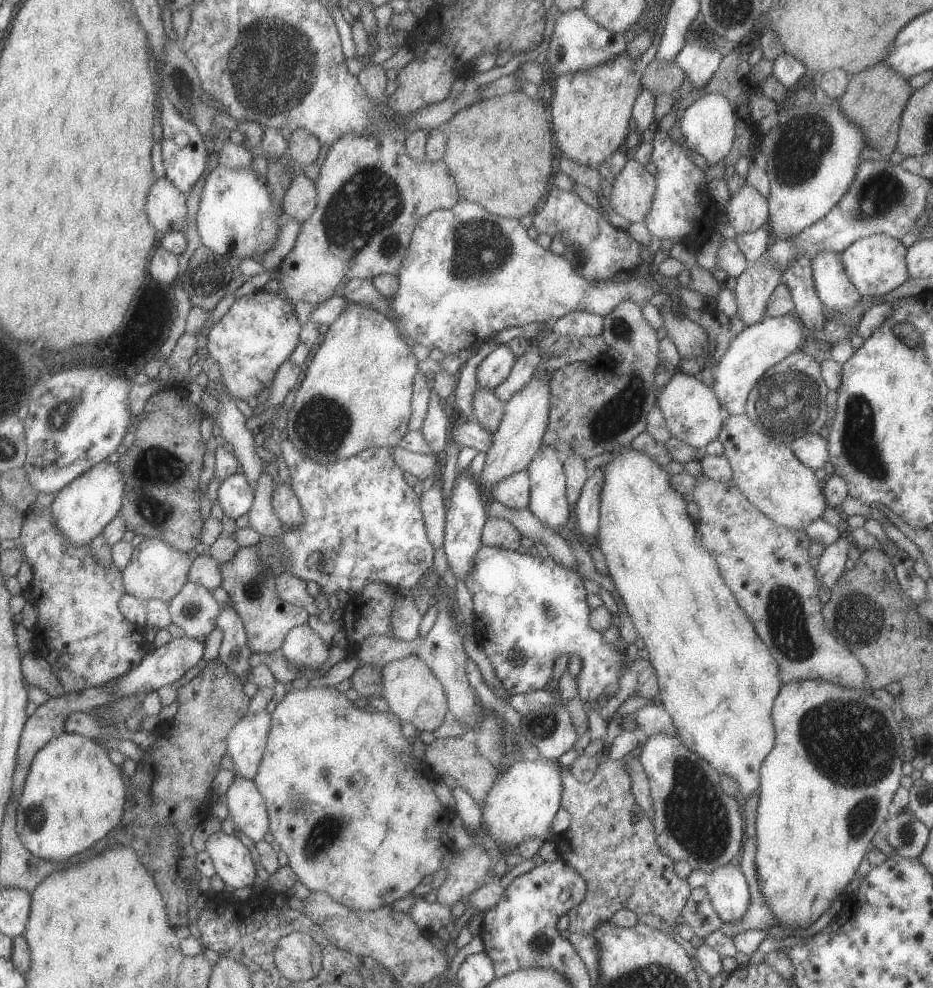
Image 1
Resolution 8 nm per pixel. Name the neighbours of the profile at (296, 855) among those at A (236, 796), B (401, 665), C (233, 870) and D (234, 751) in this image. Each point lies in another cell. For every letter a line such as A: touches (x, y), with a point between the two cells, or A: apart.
A: touches (263, 802)
B: touches (394, 715)
C: apart
D: touches (264, 746)

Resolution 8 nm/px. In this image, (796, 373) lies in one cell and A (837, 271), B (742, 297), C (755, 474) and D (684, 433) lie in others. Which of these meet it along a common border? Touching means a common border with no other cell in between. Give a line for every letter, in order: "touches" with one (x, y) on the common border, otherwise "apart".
A: apart
B: apart
C: touches (763, 432)
D: apart

